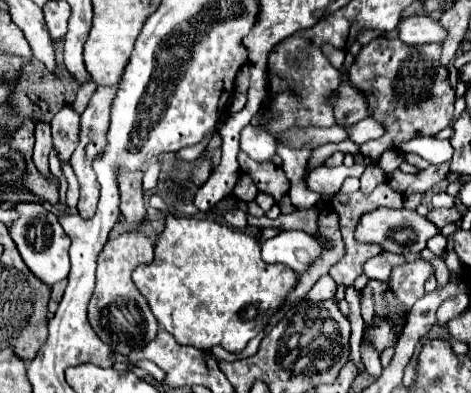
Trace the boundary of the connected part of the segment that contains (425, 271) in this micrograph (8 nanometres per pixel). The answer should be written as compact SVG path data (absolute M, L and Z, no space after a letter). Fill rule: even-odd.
M422 258L414 260L414 262L406 262L406 264L402 264L402 266L392 270L392 278L390 278L388 286L396 294L400 304L406 310L410 310L410 306L418 298L422 298L424 282L432 272L434 272L432 266Z

